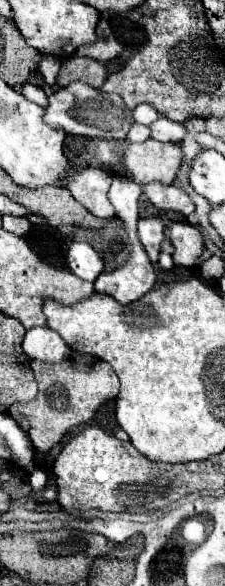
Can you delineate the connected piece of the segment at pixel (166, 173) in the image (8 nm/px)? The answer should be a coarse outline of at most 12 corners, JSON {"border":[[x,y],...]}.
{"border":[[129,144],[125,172],[137,184],[173,184],[183,162],[179,144]]}

